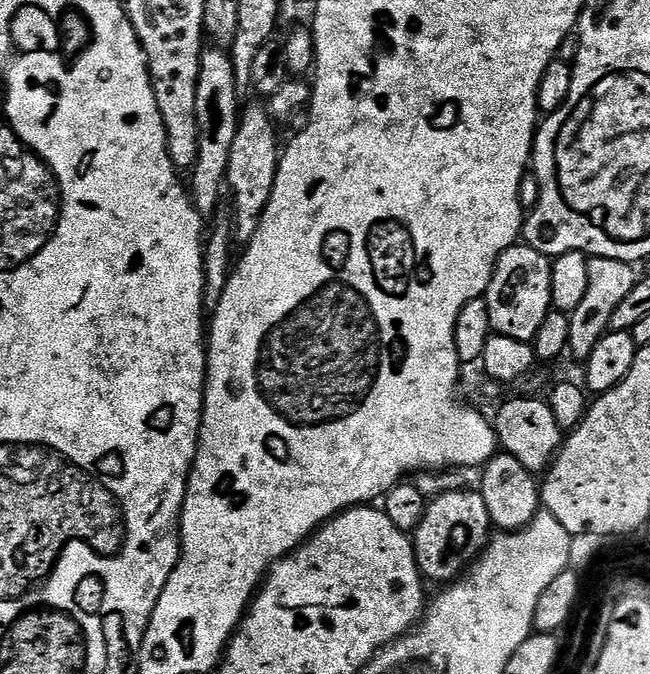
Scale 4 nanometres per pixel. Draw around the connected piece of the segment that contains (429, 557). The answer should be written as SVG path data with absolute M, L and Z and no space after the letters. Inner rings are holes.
M460 488L457 492L442 493L433 504L431 501L425 507L422 522L414 533L420 575L428 582L452 582L463 576L469 565L487 548L493 528L486 502L483 501L483 494L479 490L467 492L466 489Z

